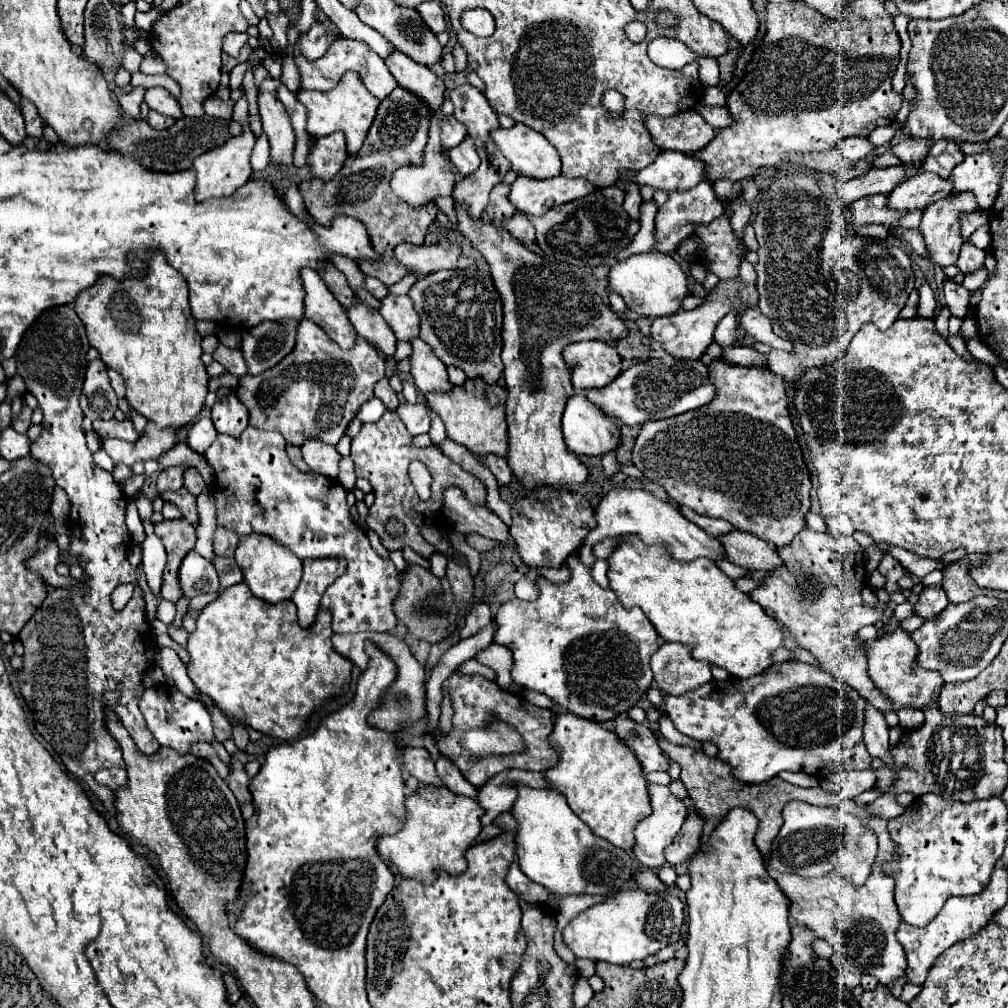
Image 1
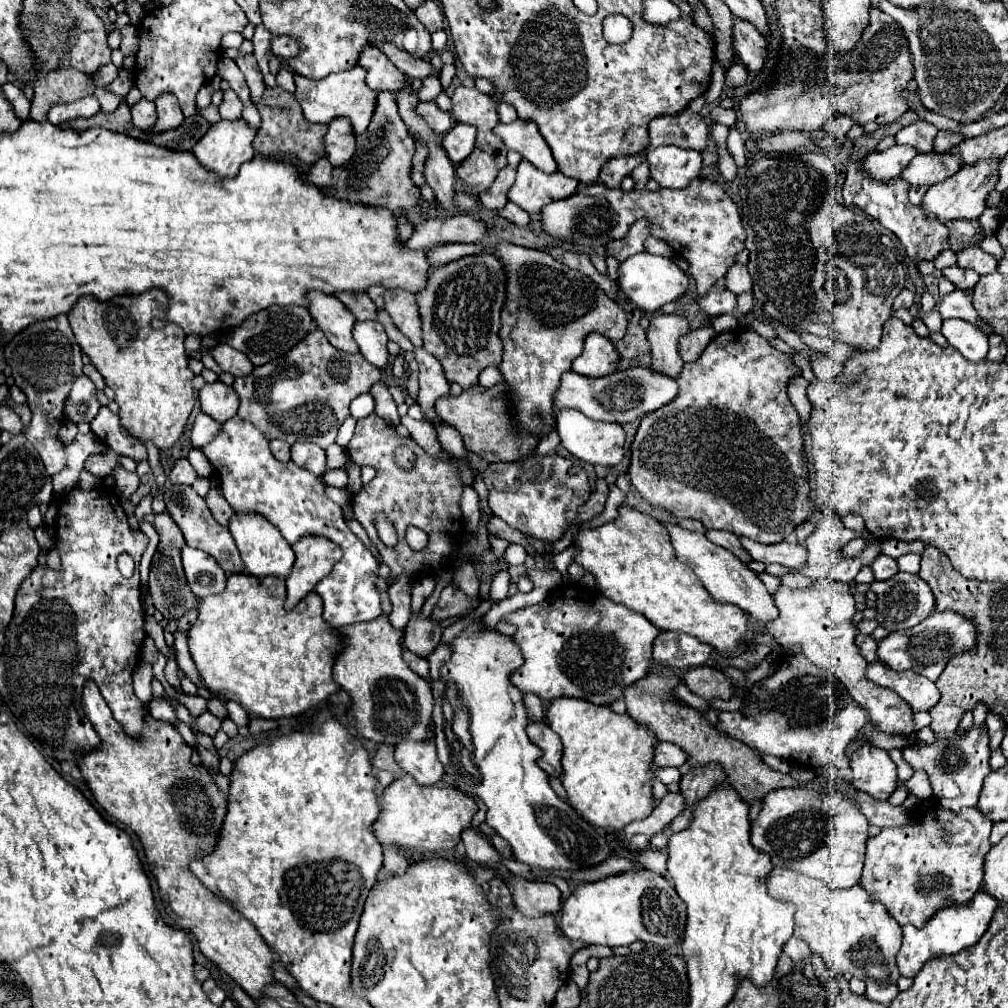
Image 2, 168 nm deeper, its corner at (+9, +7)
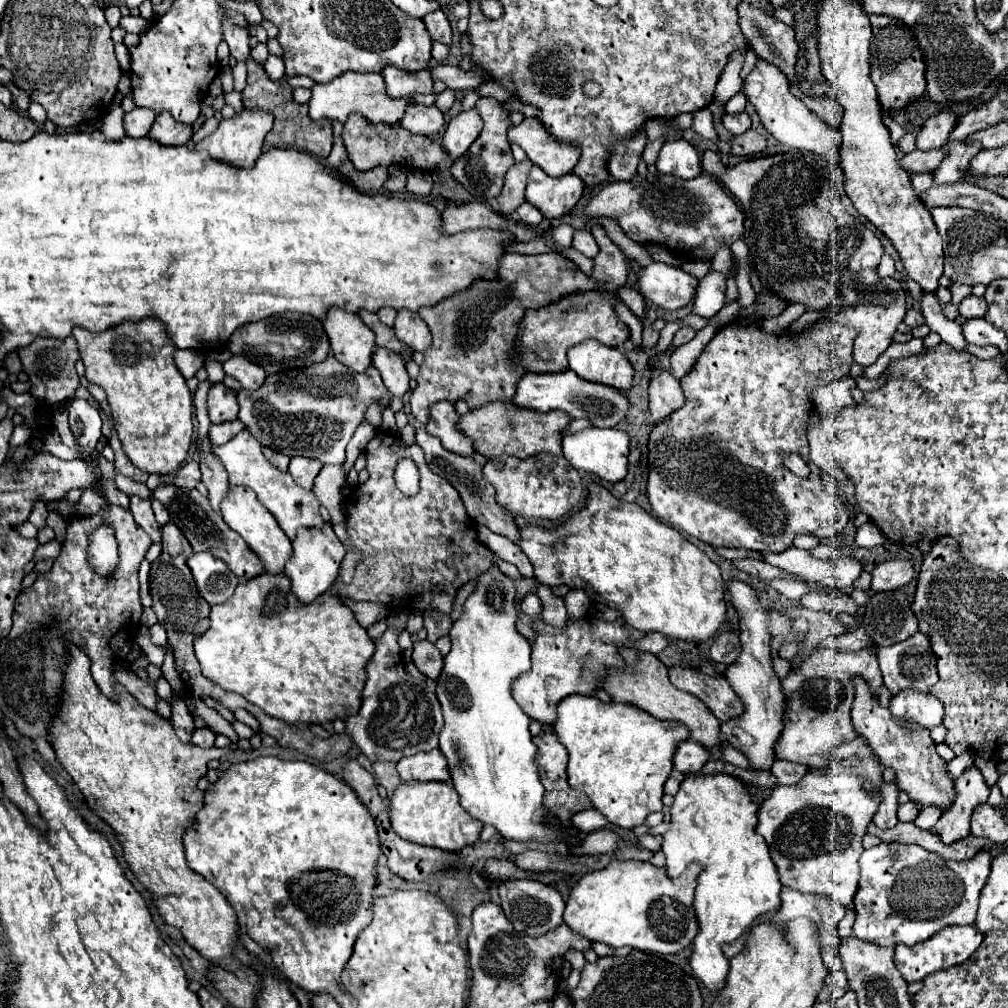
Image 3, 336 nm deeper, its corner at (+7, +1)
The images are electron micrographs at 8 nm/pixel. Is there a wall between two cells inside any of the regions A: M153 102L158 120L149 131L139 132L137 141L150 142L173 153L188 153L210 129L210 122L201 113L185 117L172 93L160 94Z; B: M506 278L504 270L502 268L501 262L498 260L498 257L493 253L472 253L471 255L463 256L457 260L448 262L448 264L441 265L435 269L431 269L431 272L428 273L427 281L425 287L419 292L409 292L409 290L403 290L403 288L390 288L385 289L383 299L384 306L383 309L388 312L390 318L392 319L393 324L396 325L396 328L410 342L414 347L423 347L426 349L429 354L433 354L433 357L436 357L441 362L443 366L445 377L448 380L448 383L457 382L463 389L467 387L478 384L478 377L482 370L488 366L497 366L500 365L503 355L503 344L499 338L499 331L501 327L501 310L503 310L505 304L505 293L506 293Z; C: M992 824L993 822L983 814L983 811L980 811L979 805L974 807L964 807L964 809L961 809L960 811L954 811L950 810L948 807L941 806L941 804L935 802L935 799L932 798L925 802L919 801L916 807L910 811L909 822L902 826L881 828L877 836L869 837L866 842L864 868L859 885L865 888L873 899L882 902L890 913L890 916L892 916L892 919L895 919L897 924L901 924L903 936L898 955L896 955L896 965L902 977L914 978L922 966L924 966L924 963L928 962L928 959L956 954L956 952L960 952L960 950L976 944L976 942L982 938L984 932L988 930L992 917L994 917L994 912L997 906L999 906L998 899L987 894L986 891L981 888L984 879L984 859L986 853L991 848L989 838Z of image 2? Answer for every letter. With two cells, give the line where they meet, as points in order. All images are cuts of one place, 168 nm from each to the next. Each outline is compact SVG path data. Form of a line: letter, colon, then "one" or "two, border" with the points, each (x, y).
A: two, border (185, 117), (175, 127), (164, 130), (150, 130)
B: two, border (415, 293), (414, 299), (420, 319), (423, 346)
C: two, border (980, 888), (967, 901), (952, 901), (941, 907), (919, 927), (910, 924), (901, 926)

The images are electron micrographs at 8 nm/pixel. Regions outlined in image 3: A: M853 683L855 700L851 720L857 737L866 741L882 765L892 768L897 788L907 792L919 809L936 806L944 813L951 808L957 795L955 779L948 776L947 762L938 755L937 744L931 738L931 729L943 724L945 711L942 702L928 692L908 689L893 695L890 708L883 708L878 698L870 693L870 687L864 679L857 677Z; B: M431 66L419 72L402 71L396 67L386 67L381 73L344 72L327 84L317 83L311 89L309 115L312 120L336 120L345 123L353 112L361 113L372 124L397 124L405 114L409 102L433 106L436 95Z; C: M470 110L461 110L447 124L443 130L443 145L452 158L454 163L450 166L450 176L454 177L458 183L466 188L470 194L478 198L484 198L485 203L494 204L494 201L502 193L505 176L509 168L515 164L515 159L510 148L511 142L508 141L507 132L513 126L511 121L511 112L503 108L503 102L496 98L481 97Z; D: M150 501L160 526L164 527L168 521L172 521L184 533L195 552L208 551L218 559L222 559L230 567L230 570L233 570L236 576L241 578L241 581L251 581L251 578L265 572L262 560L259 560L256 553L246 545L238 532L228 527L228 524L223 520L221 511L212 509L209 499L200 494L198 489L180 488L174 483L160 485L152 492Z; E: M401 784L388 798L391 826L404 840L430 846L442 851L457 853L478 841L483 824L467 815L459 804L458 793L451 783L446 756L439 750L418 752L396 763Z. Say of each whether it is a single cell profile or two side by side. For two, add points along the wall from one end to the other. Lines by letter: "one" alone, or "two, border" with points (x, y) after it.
A: two, border (889, 708), (889, 712), (895, 719), (916, 724), (930, 730)
B: two, border (381, 73), (385, 90), (391, 96), (401, 97), (417, 92), (433, 94)
C: two, border (475, 107), (481, 118), (482, 127), (479, 134), (464, 153), (455, 159)
D: two, border (151, 499), (155, 498), (163, 505), (170, 520)
E: two, border (450, 781), (425, 782), (401, 782)

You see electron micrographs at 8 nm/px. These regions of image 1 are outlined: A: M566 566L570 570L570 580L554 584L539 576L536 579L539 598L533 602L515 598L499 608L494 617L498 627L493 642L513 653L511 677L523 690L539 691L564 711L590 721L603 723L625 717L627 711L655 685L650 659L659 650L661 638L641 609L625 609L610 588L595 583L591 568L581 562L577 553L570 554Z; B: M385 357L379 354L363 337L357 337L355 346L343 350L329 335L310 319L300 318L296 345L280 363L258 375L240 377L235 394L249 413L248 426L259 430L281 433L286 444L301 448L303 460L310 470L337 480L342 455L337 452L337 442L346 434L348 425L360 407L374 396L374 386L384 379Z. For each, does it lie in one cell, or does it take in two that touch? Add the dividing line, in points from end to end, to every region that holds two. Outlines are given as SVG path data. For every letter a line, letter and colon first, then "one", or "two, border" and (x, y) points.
A: one
B: two, border (335, 446), (317, 438), (309, 437), (300, 447)

